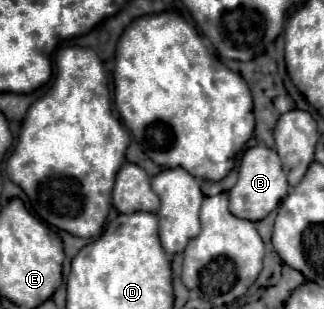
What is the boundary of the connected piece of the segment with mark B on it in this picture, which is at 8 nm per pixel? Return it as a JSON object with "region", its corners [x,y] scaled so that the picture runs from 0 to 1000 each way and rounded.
{"region":[[[821,472],[765,479],[741,518],[735,589],[704,621],[710,686],[728,706],[759,706],[772,718],[796,718],[796,712],[821,706],[870,654],[883,621],[889,621],[889,589],[883,589],[883,563],[870,550],[870,531],[864,531],[852,485],[821,479]]]}

